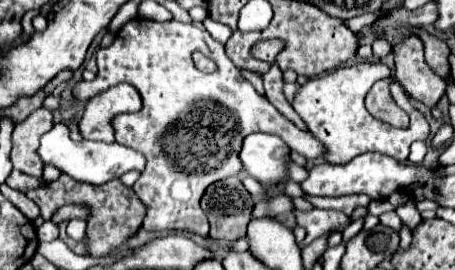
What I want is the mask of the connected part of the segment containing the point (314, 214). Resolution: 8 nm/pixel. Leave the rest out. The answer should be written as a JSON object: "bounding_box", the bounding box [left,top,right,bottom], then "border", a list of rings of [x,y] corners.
{"bounding_box":[295,208,349,249],"border":[[[313,208],[311,212],[295,210],[295,218],[297,224],[307,230],[307,238],[299,244],[301,249],[323,234],[343,232],[349,226],[349,216],[337,210],[317,210],[317,208]]]}

